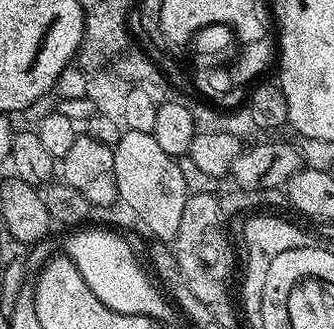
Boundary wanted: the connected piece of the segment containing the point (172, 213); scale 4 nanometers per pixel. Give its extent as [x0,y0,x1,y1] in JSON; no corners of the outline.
[114,129,190,243]

